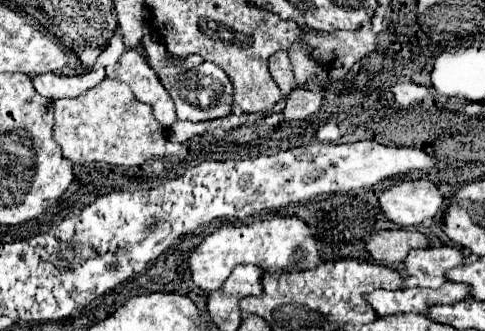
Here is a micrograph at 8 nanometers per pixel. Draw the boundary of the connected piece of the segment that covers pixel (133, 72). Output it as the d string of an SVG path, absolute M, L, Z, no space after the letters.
M141 49L125 51L115 65L107 67L107 77L127 83L139 101L149 103L159 125L171 127L177 121L175 103Z

